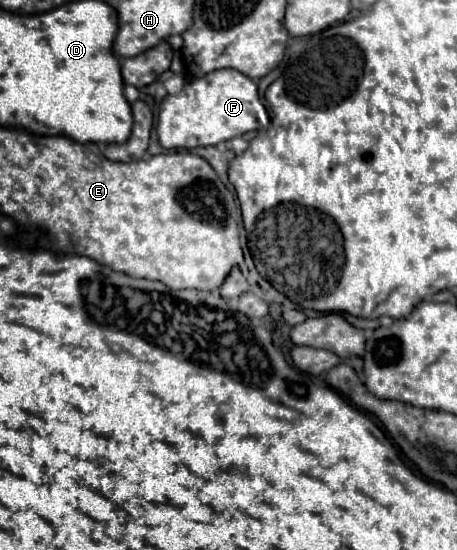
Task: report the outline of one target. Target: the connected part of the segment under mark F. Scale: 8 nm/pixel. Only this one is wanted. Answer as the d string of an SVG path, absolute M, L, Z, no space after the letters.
M218 69L186 83L176 95L166 95L160 105L156 131L164 149L194 149L218 145L248 131L266 130L269 114L258 93L258 85L236 69Z

